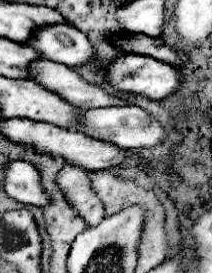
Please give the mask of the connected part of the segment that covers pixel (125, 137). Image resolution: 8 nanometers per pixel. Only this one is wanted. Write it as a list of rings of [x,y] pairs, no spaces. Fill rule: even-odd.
[[[106,106],[106,108],[94,108],[94,110],[82,110],[80,112],[80,124],[78,130],[90,138],[112,142],[120,148],[144,148],[144,146],[156,146],[166,136],[160,122],[144,112],[138,106]]]

